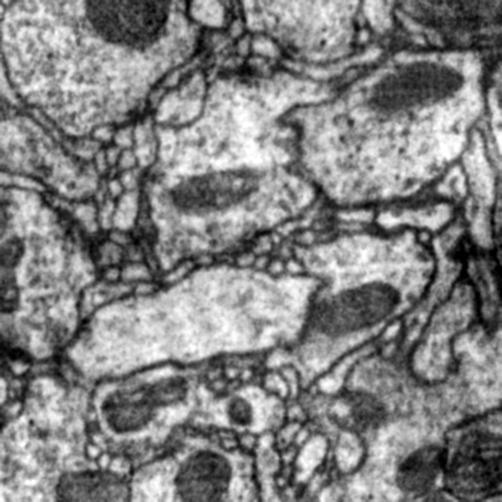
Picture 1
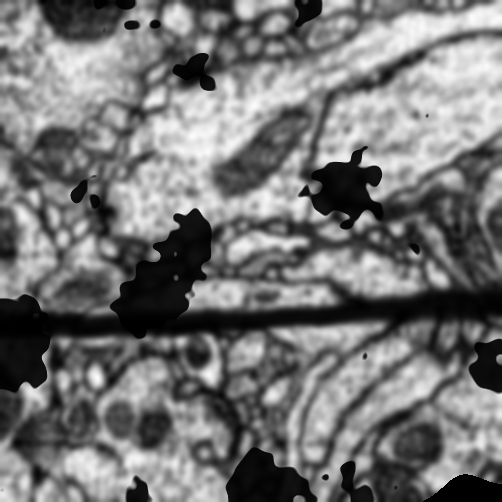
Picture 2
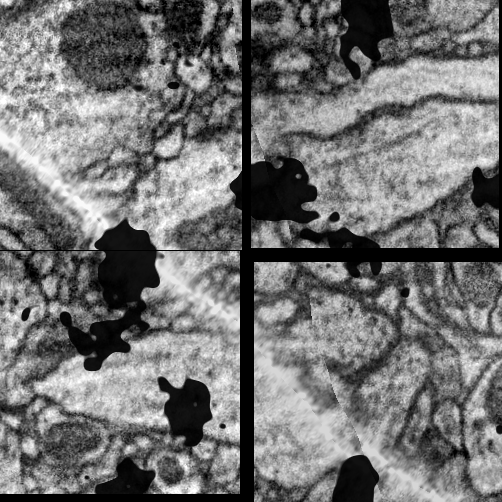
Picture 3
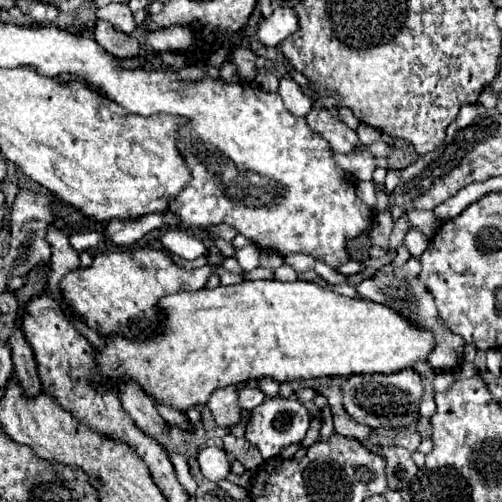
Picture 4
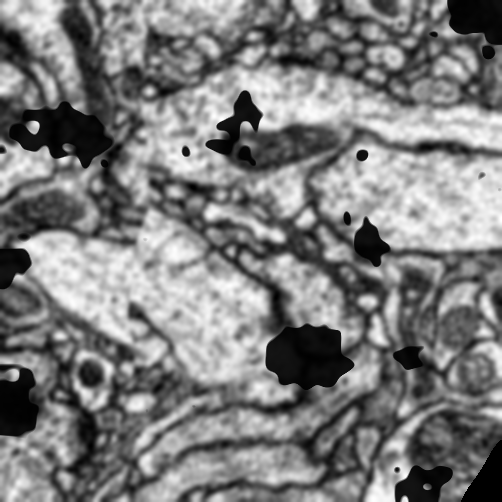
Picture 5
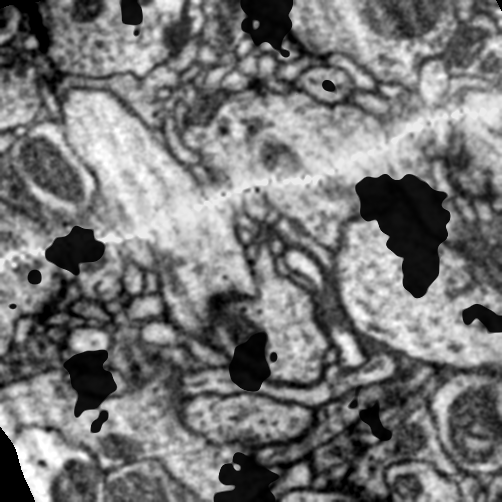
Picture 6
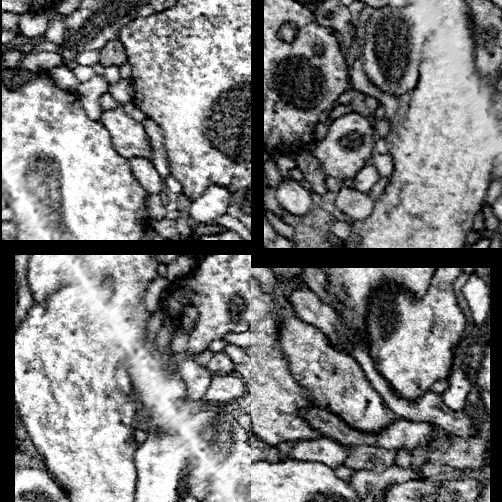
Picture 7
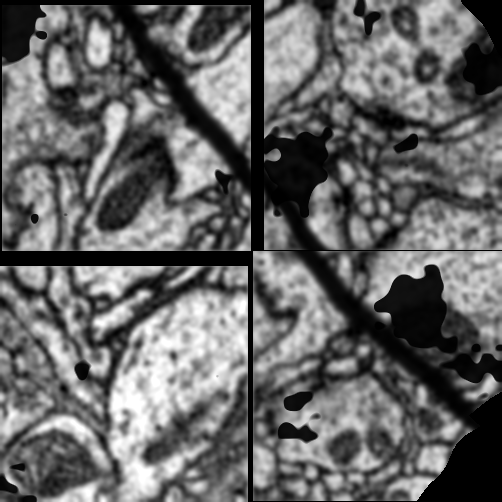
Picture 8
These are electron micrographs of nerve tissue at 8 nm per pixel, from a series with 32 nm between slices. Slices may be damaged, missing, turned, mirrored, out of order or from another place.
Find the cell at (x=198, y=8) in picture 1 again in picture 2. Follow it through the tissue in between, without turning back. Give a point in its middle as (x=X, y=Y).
(x=178, y=17)

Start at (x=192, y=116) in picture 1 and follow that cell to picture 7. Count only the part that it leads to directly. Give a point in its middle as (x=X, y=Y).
(x=128, y=138)

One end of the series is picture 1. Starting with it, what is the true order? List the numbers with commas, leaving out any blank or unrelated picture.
1, 8, 6, 7, 4, 3, 5, 2

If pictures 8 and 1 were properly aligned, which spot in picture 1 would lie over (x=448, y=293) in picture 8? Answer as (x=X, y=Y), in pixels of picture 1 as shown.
(x=87, y=39)

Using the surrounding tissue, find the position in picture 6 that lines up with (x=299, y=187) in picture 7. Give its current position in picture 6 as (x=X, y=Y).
(x=89, y=330)

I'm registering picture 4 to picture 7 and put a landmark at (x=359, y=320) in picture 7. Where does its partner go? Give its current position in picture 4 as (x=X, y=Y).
(x=133, y=353)

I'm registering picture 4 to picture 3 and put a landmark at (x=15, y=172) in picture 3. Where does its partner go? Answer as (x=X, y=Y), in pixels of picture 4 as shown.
(x=465, y=132)

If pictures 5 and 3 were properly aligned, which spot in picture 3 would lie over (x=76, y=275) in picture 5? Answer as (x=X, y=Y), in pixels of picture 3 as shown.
(x=113, y=389)

